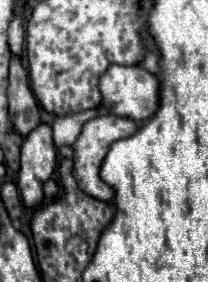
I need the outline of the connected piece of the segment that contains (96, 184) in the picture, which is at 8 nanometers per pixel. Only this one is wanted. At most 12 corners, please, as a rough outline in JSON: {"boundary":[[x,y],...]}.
{"boundary":[[101,114],[73,144],[73,178],[91,198],[111,202],[99,178],[115,140],[137,130],[129,118]]}

